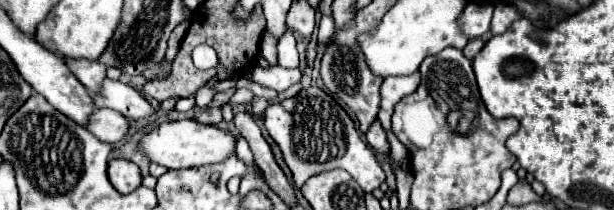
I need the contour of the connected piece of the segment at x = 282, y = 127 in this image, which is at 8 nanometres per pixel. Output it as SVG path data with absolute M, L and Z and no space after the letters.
M309 86L293 98L267 106L265 128L281 148L297 188L301 188L311 176L333 168L347 170L363 192L373 192L385 180L375 152L369 148L367 142L361 140L361 134L355 128L351 116L317 86Z

